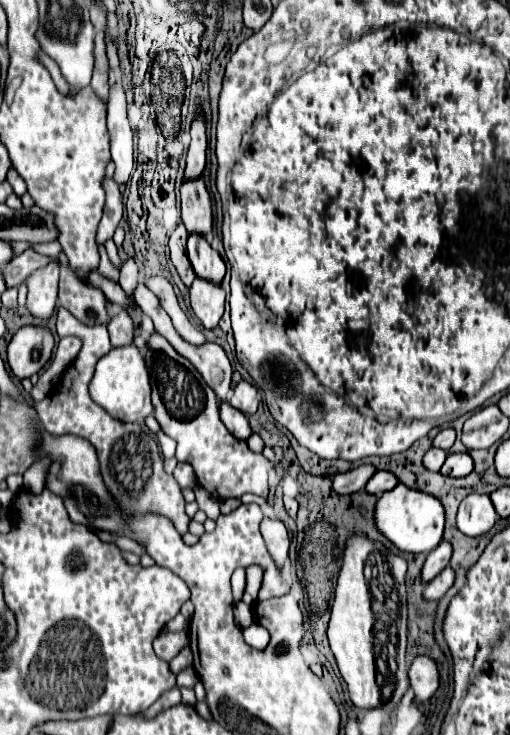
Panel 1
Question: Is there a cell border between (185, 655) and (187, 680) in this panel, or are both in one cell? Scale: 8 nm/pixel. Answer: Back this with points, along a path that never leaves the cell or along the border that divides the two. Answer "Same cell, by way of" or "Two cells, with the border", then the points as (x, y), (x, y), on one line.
Two cells, with the border (176, 675), (180, 674), (180, 672), (183, 672), (186, 668), (193, 667)

